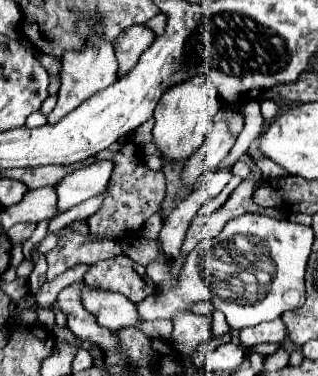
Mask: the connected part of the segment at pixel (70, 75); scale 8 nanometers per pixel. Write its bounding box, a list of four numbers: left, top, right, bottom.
[47,35,117,124]

